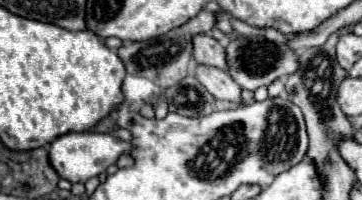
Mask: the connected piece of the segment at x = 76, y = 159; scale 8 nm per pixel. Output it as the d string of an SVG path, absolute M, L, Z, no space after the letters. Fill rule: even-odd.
M85 131L85 133L67 133L67 135L57 137L51 143L49 159L51 159L51 165L55 167L55 171L63 179L67 179L71 183L85 183L87 179L91 179L91 177L99 175L101 171L105 171L109 165L113 165L121 155L125 155L131 149L133 149L133 145L129 141L121 141L111 133L89 133L89 131Z

